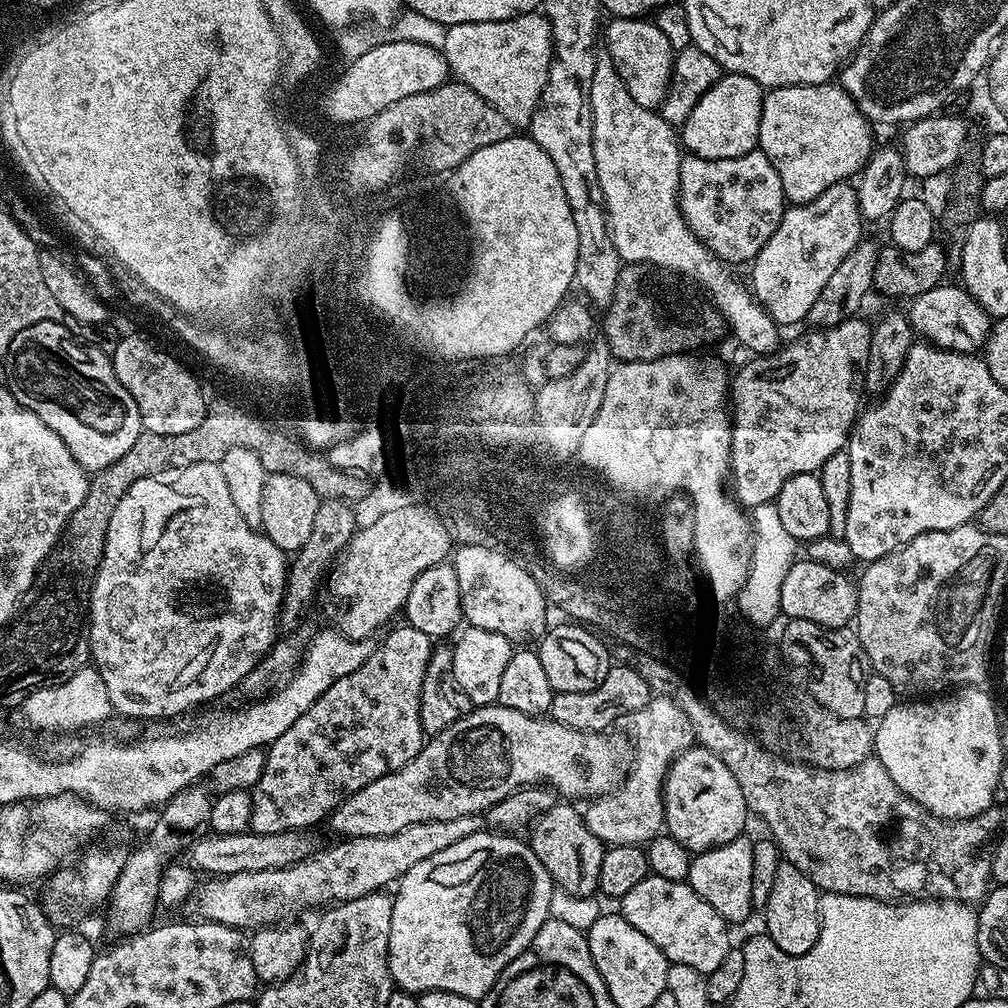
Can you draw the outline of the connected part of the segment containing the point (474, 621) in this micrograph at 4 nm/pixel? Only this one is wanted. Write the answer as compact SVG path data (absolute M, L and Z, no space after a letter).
M464 545L455 549L450 563L458 574L463 619L471 627L494 630L494 634L502 634L502 638L513 642L539 637L545 631L544 619L550 613L549 604L538 583L507 551Z

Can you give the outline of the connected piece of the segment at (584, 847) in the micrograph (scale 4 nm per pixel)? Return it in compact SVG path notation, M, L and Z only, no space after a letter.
M558 802L550 810L535 817L528 843L537 854L538 860L546 866L553 883L563 893L574 898L587 898L599 889L602 858L606 846L586 826L581 811L571 806L574 807L568 802Z

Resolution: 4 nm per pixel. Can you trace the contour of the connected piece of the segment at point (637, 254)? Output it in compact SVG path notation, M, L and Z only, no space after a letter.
M604 50L596 57L594 82L590 82L590 110L594 130L594 166L602 207L608 217L608 232L621 261L628 266L651 266L656 270L667 270L677 277L685 276L693 280L699 291L724 315L724 323L736 335L736 340L744 348L749 348L752 356L769 356L782 347L781 325L777 324L761 308L752 295L749 285L735 276L733 269L719 256L714 255L690 230L680 209L680 162L682 144L678 132L660 117L659 111L638 106L626 90L620 70L614 66L610 54Z

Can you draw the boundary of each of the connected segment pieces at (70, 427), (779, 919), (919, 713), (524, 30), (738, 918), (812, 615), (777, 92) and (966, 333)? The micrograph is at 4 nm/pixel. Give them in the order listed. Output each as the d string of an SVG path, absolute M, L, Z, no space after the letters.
M60 320L26 326L26 330L17 334L14 342L10 342L6 359L8 391L18 398L18 402L22 402L22 406L26 406L26 410L38 414L38 418L42 418L42 422L46 422L46 426L50 426L50 430L62 438L62 442L66 442L66 450L70 450L70 454L74 454L74 458L89 473L101 472L106 466L118 462L118 458L122 458L122 454L126 454L134 442L138 442L142 431L138 406L134 398L130 398L130 390L118 382L109 353L81 342Z
M782 858L774 876L770 898L767 899L767 906L764 909L764 915L766 915L764 930L783 953L801 956L808 953L816 944L818 934L823 928L820 898L821 893L814 886L814 882L811 882L810 878L806 877L806 874L793 863Z
M960 686L951 694L939 698L916 698L913 704L897 702L878 722L875 759L886 766L886 774L894 778L898 790L902 790L930 814L941 816L944 820L965 820L982 814L993 807L991 799L994 788L1000 786L999 774L1006 765L1004 744L1000 741L996 704L984 690L980 686Z
M525 12L512 19L494 22L464 22L449 25L444 32L441 48L449 71L459 83L467 84L475 93L486 98L514 128L531 125L533 112L545 88L549 68L552 65L553 36L547 17L540 12Z
M747 835L734 838L717 848L711 848L705 852L697 852L690 862L688 879L686 883L729 925L740 924L748 915L754 912L752 899L750 898L750 877L754 874L754 850L753 841Z
M807 558L797 559L782 582L781 613L788 620L809 620L821 624L823 628L842 628L851 625L856 618L859 591L848 574L830 570Z
M839 83L799 84L774 88L765 95L758 148L766 154L766 158L770 158L774 170L778 170L785 201L789 205L805 204L818 198L818 194L830 190L830 186L845 183L859 173L874 151L872 131L873 125L864 117L862 110L858 110L850 94L846 94Z
M941 282L938 286L934 286L934 290L926 290L926 294L918 294L911 297L909 308L906 308L906 315L912 324L913 333L921 341L927 342L933 348L945 348L948 352L967 352L975 353L977 350L983 349L988 342L988 335L992 333L994 323L993 317L989 316L986 310L982 310L982 306L978 306L978 302L969 294L959 283L948 284L949 282Z

